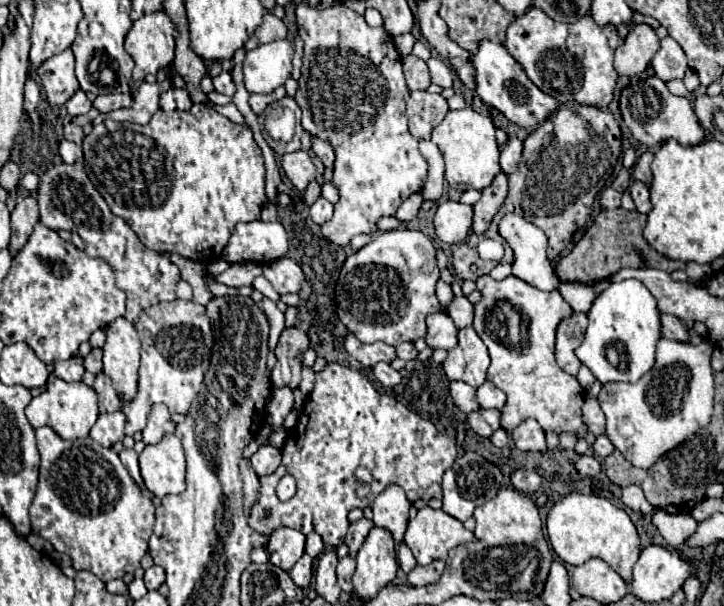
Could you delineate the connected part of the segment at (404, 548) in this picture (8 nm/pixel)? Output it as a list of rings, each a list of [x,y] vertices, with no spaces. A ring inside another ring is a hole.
[[[404,541],[398,545],[398,563],[400,563],[400,569],[404,573],[410,573],[416,567],[416,559],[414,559],[410,547]]]

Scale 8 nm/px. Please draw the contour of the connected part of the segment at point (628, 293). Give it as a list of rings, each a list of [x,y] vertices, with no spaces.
[[[628,279],[622,283],[612,283],[602,295],[598,295],[588,311],[588,329],[584,335],[584,343],[576,349],[578,359],[594,373],[600,383],[612,381],[628,381],[636,383],[644,373],[652,369],[656,363],[656,343],[660,341],[660,311],[654,295],[636,279]]]

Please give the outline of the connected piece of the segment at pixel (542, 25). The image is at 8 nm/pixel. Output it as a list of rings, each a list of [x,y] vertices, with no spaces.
[[[532,7],[524,17],[512,21],[504,45],[508,53],[520,61],[528,73],[528,79],[538,89],[544,89],[544,93],[556,97],[558,103],[576,101],[580,105],[602,109],[608,107],[614,97],[618,73],[612,67],[612,61],[616,47],[622,43],[624,41],[614,25],[600,29],[588,15],[576,23],[558,23],[550,19],[542,9]]]

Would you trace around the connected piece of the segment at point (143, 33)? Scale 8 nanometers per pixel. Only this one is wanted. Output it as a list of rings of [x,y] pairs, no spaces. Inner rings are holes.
[[[164,11],[134,21],[126,35],[126,53],[134,59],[134,81],[170,67],[174,59],[174,35],[174,25]]]

